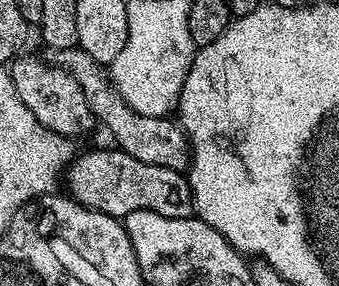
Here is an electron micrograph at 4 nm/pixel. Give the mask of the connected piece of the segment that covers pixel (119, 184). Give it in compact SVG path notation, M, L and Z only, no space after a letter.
M118 147L80 152L65 170L66 192L71 200L110 217L125 218L133 211L157 211L169 219L194 214L195 204L186 176L180 170L143 163Z

